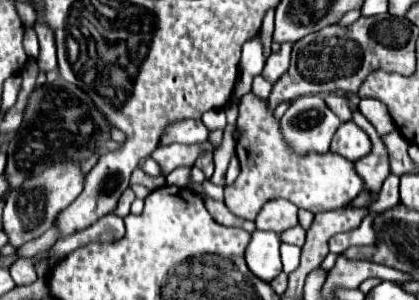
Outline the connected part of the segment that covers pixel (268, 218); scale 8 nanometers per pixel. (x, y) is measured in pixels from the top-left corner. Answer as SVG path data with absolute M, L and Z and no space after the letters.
M274 199L262 207L256 217L256 229L282 233L294 225L298 225L298 207L286 199Z

